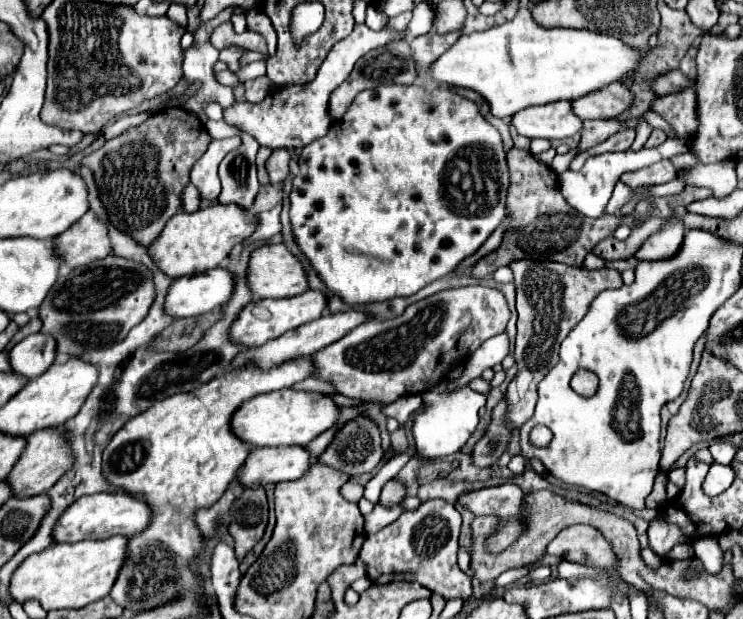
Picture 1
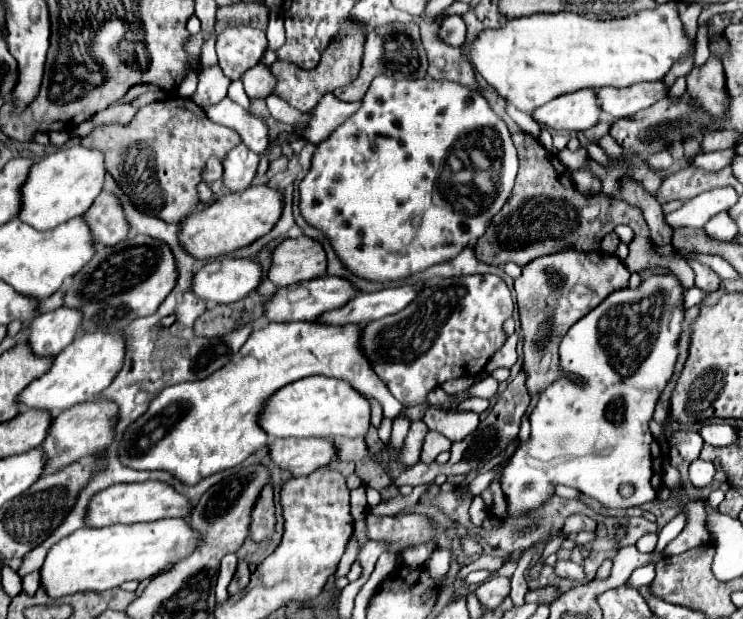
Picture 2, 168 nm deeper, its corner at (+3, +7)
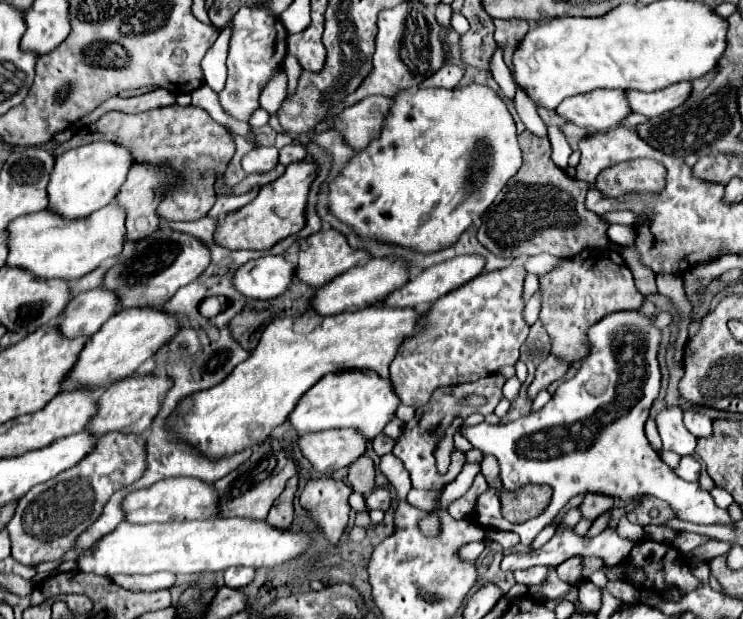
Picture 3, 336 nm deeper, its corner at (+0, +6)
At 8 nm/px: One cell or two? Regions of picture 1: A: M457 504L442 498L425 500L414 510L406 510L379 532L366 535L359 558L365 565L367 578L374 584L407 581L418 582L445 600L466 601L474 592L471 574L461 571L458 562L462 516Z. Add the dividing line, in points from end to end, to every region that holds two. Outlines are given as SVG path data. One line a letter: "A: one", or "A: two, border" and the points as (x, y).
A: one

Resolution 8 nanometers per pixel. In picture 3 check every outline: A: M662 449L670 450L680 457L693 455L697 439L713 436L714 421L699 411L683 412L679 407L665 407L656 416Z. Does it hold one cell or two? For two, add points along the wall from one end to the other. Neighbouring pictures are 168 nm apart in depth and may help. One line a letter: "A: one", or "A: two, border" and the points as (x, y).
A: two, border (684, 412), (684, 425), (697, 438)

